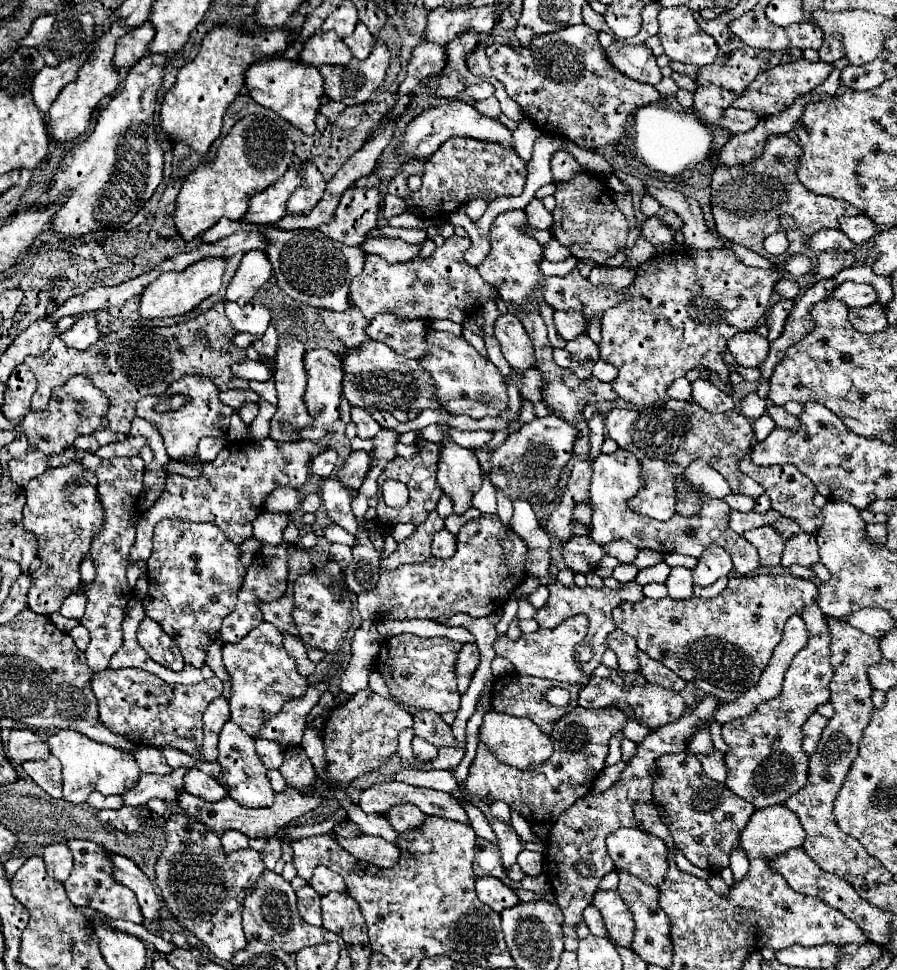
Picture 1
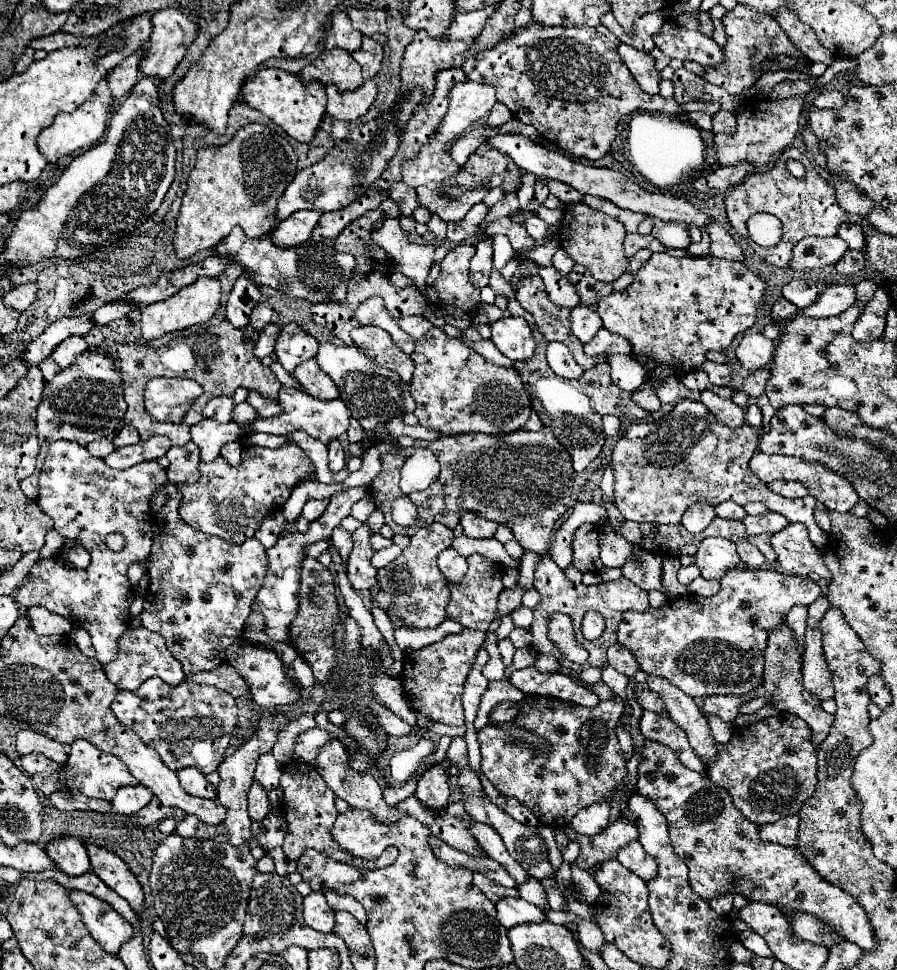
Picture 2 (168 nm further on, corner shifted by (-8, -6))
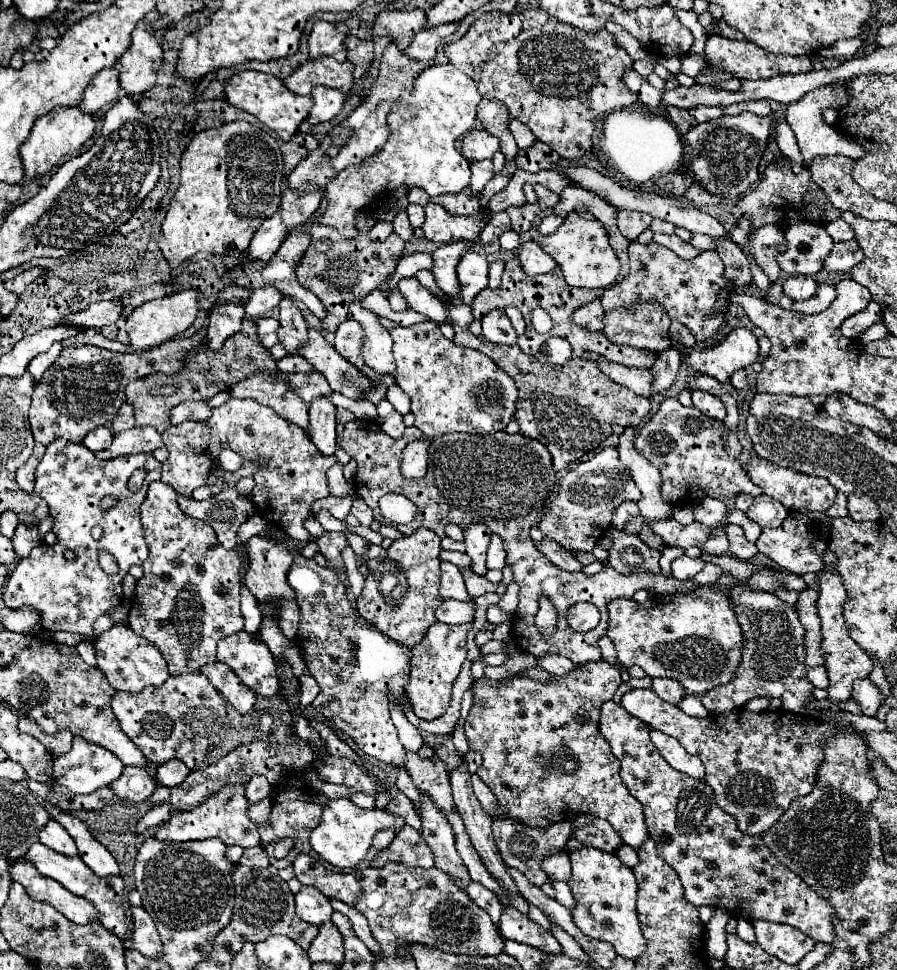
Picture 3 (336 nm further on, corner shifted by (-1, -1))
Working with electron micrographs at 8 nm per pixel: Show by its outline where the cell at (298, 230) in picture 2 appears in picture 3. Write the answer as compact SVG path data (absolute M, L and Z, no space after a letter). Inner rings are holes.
M275 213L273 217L265 219L261 223L261 227L257 227L257 231L249 243L249 249L247 249L249 259L269 261L273 257L275 249L283 243L283 239L285 239L285 225L281 221L281 215Z

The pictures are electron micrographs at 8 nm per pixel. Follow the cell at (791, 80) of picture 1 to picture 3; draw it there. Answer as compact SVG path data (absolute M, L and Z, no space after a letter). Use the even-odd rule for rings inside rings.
M741 113L735 117L723 115L717 117L717 121L697 123L683 135L685 143L695 153L695 159L691 161L693 179L699 181L699 185L713 195L729 199L743 195L759 179L759 161L763 157L769 135L773 133L775 121L777 119L773 115L757 117L753 113Z

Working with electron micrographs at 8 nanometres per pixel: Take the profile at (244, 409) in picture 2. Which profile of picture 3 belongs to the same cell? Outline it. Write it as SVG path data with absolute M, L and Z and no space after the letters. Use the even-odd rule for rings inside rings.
M229 399L221 407L213 409L205 423L185 421L169 427L161 437L169 451L169 457L163 463L161 481L171 485L179 495L191 497L197 487L207 483L209 473L217 465L221 447L227 445L239 453L243 461L261 461L261 469L253 475L255 487L251 493L257 513L279 525L297 541L311 539L303 521L309 517L311 503L329 495L325 473L333 463L337 463L337 459L323 457L299 425L285 421L273 409L259 405L253 399Z

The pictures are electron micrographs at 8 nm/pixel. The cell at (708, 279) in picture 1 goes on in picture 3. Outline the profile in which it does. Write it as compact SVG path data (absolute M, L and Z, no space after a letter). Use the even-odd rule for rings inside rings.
M631 241L627 253L631 261L629 275L623 281L613 283L609 289L605 289L601 297L605 311L655 299L667 309L671 319L677 319L683 325L687 325L697 341L709 339L709 335L713 335L723 325L725 315L713 313L713 305L717 301L719 289L733 287L727 279L723 279L723 263L719 261L719 255L715 251L703 251L699 257L685 261L671 249L665 249L655 241L651 241L649 245Z

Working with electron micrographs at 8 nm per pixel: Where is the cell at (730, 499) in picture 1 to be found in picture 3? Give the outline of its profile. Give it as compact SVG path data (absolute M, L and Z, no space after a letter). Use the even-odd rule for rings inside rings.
M705 497L705 501L697 501L693 505L693 517L697 523L707 525L709 529L715 529L719 523L725 521L727 517L727 507L723 501L713 499L713 497Z

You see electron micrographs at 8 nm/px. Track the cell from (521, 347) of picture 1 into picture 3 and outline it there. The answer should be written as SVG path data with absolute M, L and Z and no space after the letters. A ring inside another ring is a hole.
M503 309L489 311L481 319L481 325L483 325L483 335L489 341L493 341L497 345L515 345L517 343L517 333Z

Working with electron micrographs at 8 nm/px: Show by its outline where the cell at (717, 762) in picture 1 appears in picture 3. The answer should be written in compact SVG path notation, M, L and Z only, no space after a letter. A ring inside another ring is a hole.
M663 677L653 679L653 691L671 705L677 705L685 695L685 689L677 679L663 679Z

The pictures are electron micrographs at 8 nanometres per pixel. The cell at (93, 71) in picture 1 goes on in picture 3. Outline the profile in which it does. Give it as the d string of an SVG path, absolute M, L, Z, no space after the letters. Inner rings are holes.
M61 107L61 109L51 111L45 117L41 117L41 121L35 123L29 139L19 149L19 157L21 157L21 163L25 169L23 183L31 183L35 177L43 177L55 165L61 165L63 159L77 155L79 149L83 149L91 141L93 133L95 133L93 117L81 113L79 107L71 107L71 109Z

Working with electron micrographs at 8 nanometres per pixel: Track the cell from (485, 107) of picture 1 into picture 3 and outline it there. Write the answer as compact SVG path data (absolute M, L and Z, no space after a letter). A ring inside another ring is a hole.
M483 99L479 103L477 109L477 117L481 121L481 125L485 127L485 131L493 133L499 143L501 143L501 151L505 153L507 159L513 159L519 151L519 147L509 131L509 113L505 109L505 103L501 101L493 101L493 99Z

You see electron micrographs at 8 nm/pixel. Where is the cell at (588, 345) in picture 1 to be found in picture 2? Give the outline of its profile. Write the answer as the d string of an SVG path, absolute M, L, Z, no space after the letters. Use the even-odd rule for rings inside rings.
M602 328L592 342L584 344L584 352L588 356L612 356L612 354L630 354L630 342L626 338L618 338L616 334L610 334L606 328Z

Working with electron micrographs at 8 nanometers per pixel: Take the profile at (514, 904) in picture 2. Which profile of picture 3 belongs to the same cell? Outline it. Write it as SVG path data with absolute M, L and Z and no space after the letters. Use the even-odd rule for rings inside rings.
M513 907L503 911L499 929L501 929L501 935L511 941L533 945L535 949L541 949L545 953L563 953L563 947L553 935L549 935L545 929L541 929L537 923L533 923L529 917L525 917Z

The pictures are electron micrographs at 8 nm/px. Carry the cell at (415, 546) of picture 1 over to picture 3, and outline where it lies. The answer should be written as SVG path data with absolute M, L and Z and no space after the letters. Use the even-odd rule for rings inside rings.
M417 529L413 535L403 537L393 541L393 545L389 547L385 557L377 557L369 561L369 575L365 579L365 587L357 599L357 611L359 615L369 621L371 625L375 625L381 633L389 635L393 641L403 643L407 647L415 647L417 643L421 643L421 639L425 637L427 629L437 621L435 619L435 609L441 605L441 597L439 597L439 557L437 553L441 551L439 545L439 537L435 533L431 533L429 529Z

